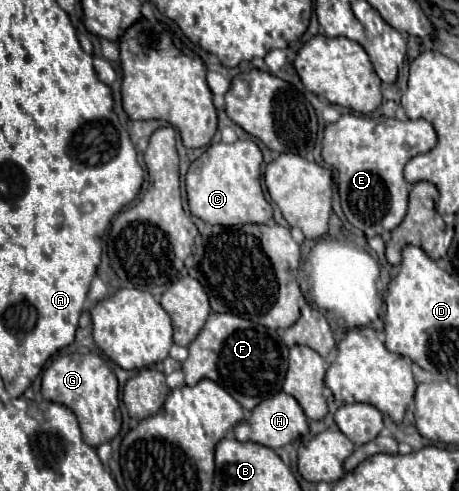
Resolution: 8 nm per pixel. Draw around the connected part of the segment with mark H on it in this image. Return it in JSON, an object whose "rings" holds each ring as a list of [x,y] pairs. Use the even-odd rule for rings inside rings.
{"rings":[[[284,391],[274,395],[274,399],[266,399],[266,403],[260,403],[250,413],[248,421],[242,421],[234,427],[234,435],[238,441],[252,441],[252,443],[260,443],[260,445],[270,447],[270,449],[284,447],[284,445],[308,435],[308,431],[310,431],[308,419],[306,419],[302,407],[298,405],[298,401],[292,395],[286,395]]]}

